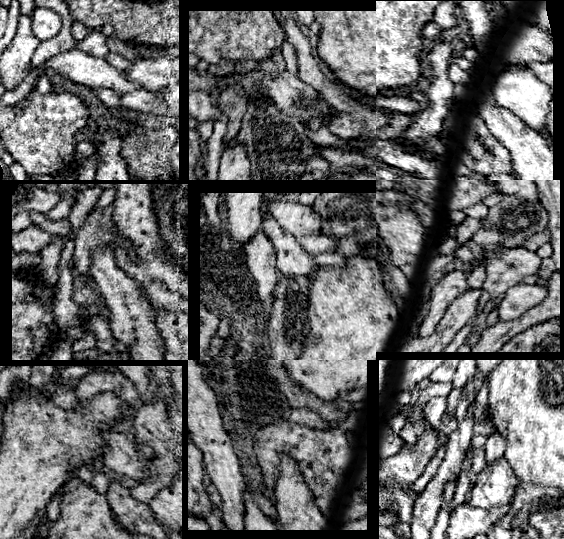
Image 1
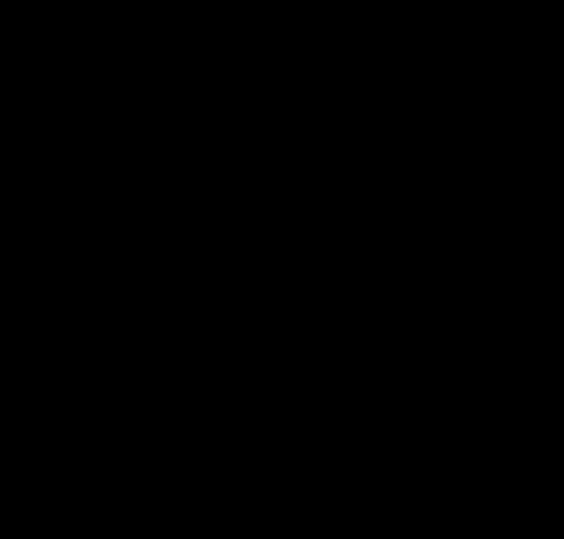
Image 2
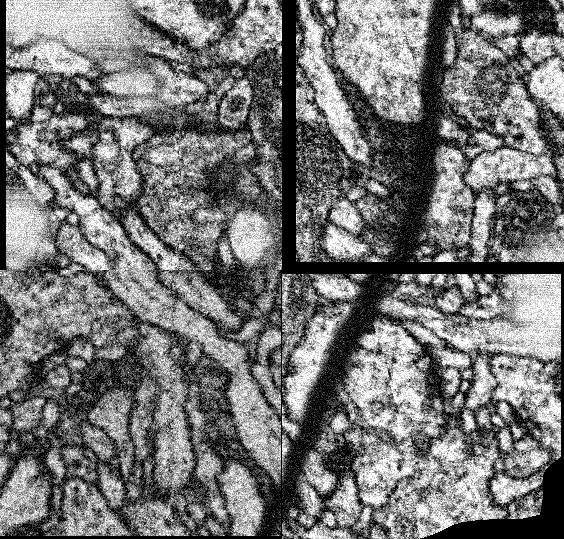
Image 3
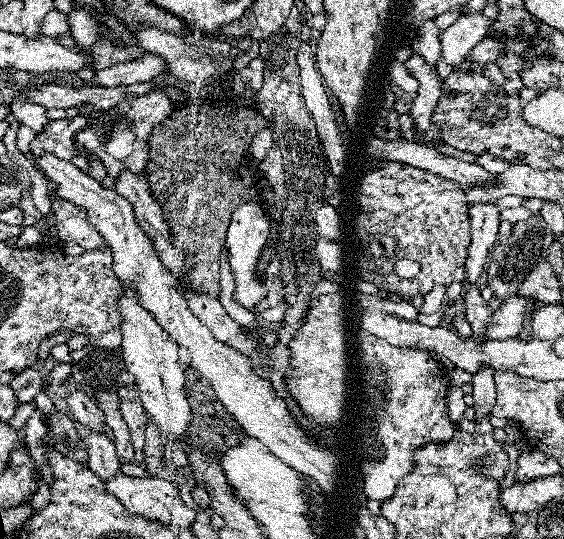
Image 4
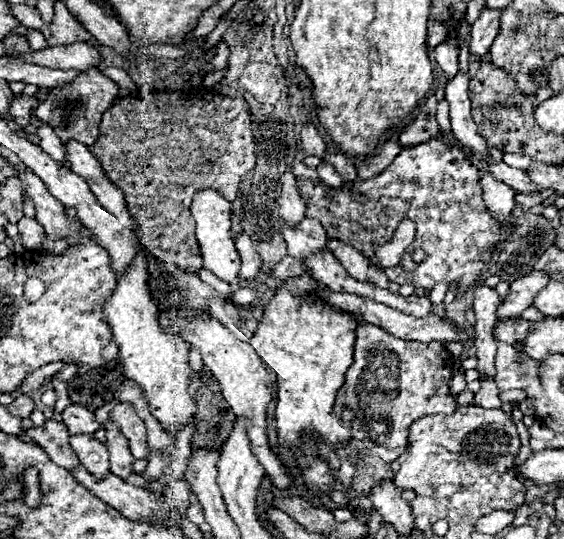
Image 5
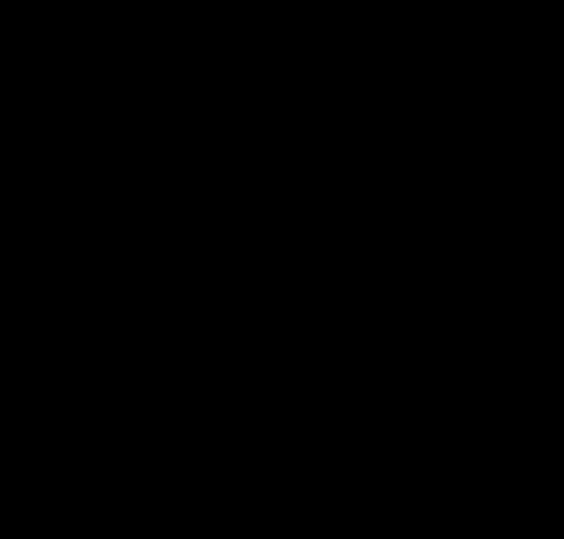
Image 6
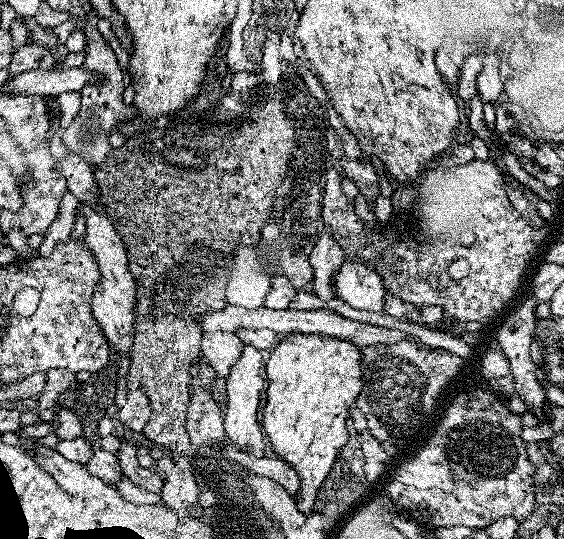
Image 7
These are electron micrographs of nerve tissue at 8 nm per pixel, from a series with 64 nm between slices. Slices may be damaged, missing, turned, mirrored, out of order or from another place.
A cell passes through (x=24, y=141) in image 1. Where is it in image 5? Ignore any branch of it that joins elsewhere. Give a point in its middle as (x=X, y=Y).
(x=20, y=109)

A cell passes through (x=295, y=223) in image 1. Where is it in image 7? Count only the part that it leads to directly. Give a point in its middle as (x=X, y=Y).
(x=355, y=282)

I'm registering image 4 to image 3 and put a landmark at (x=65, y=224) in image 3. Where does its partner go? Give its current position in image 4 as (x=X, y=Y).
(x=75, y=213)

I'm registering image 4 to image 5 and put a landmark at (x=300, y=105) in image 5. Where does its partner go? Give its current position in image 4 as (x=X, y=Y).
(x=328, y=133)

